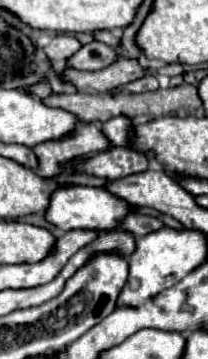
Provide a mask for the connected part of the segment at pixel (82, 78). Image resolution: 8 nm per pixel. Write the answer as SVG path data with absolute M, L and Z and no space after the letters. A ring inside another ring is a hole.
M120 57L112 65L92 71L92 73L80 73L76 69L64 69L62 71L62 83L72 85L76 91L86 91L86 93L106 93L112 91L120 85L126 85L134 79L140 79L144 75L144 69L138 61Z

